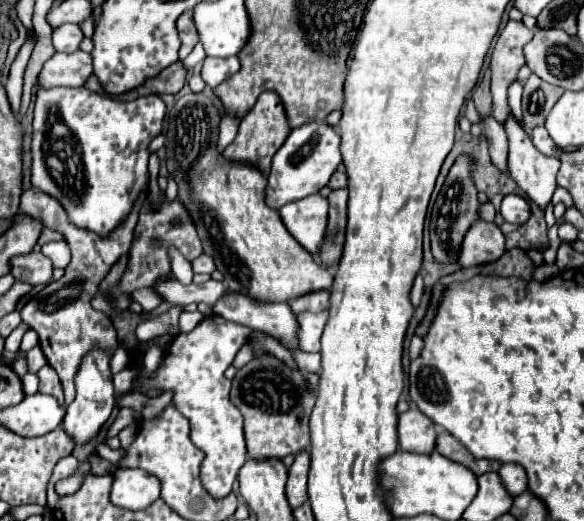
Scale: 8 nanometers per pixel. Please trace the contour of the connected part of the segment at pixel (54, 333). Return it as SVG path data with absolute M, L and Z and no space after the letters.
M25 189L21 193L19 211L23 215L39 219L45 227L59 231L65 237L65 241L71 249L71 255L73 255L71 263L65 267L65 275L59 281L51 281L47 287L43 287L39 293L35 293L21 307L23 323L31 325L39 333L39 345L41 345L49 365L57 371L57 375L63 383L65 405L71 405L71 401L75 399L75 373L79 371L83 357L91 349L115 351L119 347L117 333L115 333L111 319L107 317L107 313L93 309L91 299L99 291L101 281L105 279L109 269L115 265L115 261L123 253L129 251L131 239L133 239L133 229L137 223L137 213L139 213L139 207L143 201L145 201L145 195L137 201L137 209L127 217L127 221L123 225L119 225L119 229L113 231L113 235L109 239L99 239L95 233L87 233L87 231L71 225L67 219L67 213L59 205L59 201L55 201L47 193L35 191L35 189Z

